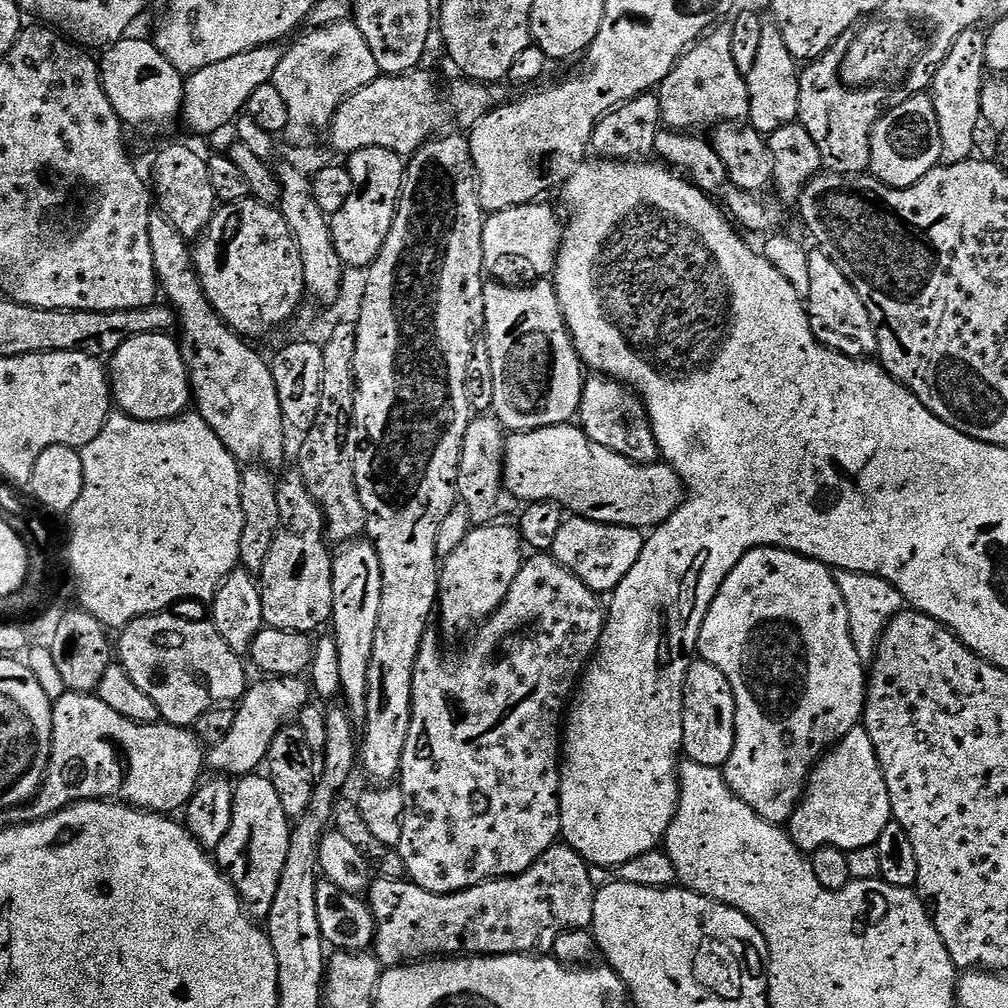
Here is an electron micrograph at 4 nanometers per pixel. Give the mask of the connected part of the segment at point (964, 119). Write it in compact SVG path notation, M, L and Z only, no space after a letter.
M979 27L966 30L954 38L950 54L930 77L930 95L938 114L938 130L942 134L941 164L957 164L973 159L976 127L981 127L982 86L986 79L986 35Z

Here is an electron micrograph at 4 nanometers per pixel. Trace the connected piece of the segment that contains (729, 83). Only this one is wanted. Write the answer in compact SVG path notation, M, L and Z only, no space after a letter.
M717 26L700 37L660 83L660 119L677 132L711 130L717 124L744 122L750 114L748 82L740 75L730 47L730 27Z

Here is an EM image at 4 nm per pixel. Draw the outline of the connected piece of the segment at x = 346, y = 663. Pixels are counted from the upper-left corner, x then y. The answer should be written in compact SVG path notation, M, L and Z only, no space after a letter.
M364 538L341 547L332 561L332 585L334 606L330 628L338 646L342 700L353 721L363 722L366 718L370 654L374 654L374 630L378 630L378 606L382 606L382 566L376 547Z

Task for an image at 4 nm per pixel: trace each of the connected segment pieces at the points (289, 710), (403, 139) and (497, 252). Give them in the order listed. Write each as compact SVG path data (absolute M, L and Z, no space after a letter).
M299 676L264 678L261 684L253 683L235 705L236 717L230 732L207 749L207 767L213 768L213 773L229 778L253 775L259 769L256 767L259 764L261 767L267 761L274 734L278 734L278 730L282 730L293 718L299 717L300 712L309 703L309 681Z
M413 70L406 72L402 76L379 75L374 82L362 86L350 98L346 98L340 108L334 114L330 125L332 132L332 144L343 154L351 154L358 150L367 148L385 148L391 152L396 152L405 158L411 157L412 153L418 151L423 144L428 143L441 131L444 124L444 115L448 108L444 105L444 100L440 97L440 92L436 89L436 84L432 81L432 76L425 70Z
M544 202L523 204L491 213L484 221L483 262L485 273L495 282L508 287L526 286L535 278L549 277L556 266L562 222Z

